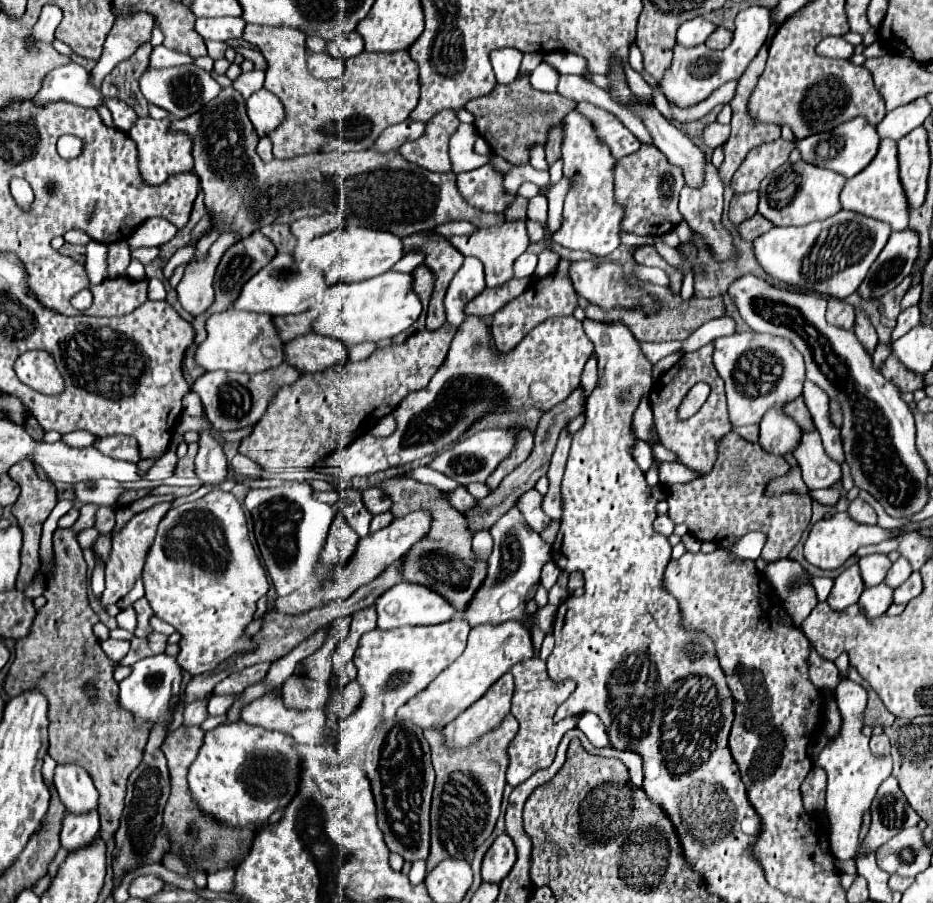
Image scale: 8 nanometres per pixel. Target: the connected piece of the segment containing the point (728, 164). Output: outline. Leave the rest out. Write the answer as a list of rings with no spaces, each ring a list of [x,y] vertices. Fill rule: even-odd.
[[[763,45],[757,54],[757,57],[751,61],[749,67],[745,70],[745,73],[741,76],[741,79],[737,83],[737,91],[733,95],[733,99],[729,101],[731,109],[733,109],[733,119],[731,119],[731,135],[727,139],[727,145],[725,145],[725,161],[723,165],[719,167],[719,177],[721,181],[727,185],[727,181],[731,181],[733,173],[739,169],[739,165],[743,163],[743,159],[747,157],[747,153],[763,143],[773,143],[775,139],[781,137],[781,127],[777,127],[776,124],[763,124],[753,121],[750,118],[748,112],[748,102],[752,91],[757,85],[759,75],[763,73],[768,58],[768,45]]]

